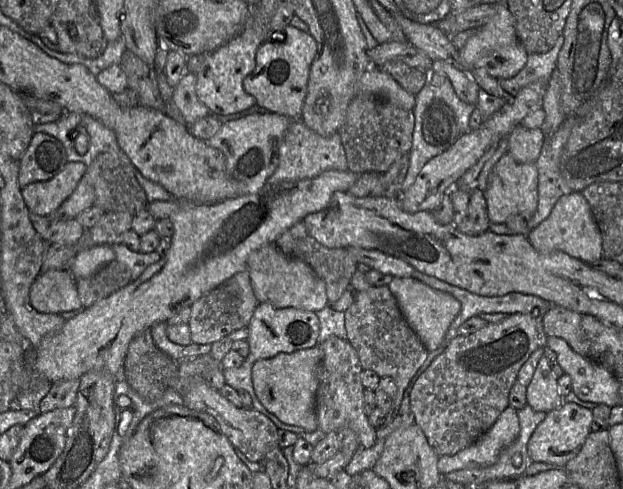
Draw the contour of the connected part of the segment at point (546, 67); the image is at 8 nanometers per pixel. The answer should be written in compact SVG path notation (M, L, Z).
M561 34L550 51L528 55L526 65L516 76L509 79L497 79L500 89L514 98L521 89L532 83L546 86L556 68L563 44L564 37Z

